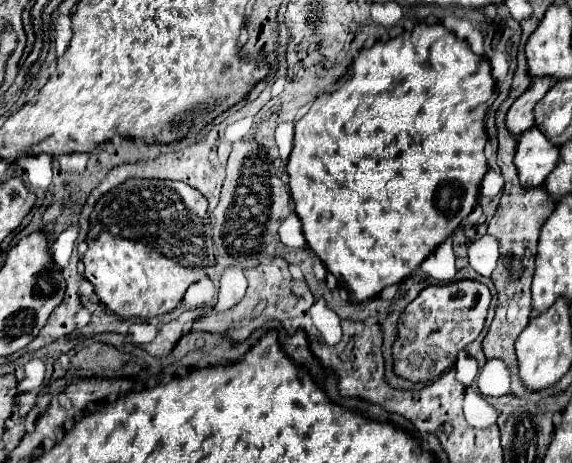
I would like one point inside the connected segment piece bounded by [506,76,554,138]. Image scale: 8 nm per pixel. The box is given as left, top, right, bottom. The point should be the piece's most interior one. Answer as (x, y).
(520, 117)

